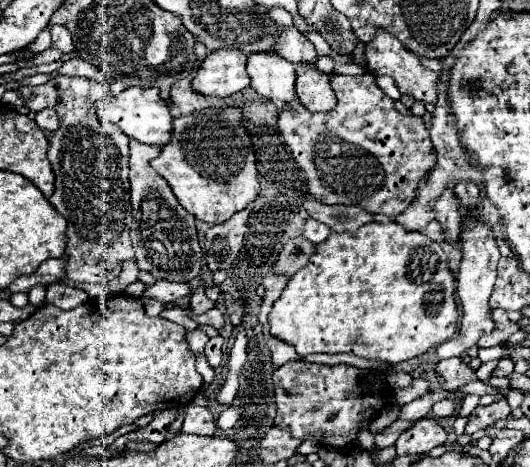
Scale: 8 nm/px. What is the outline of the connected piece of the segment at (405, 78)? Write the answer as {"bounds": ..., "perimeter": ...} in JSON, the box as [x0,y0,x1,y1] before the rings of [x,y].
{"bounds":[364,28,438,102],"perimeter":[[[376,28],[374,32],[374,40],[366,42],[364,46],[364,54],[368,60],[368,70],[376,76],[380,74],[388,74],[396,80],[396,86],[402,94],[412,94],[416,100],[420,102],[436,102],[436,82],[438,82],[438,72],[426,70],[418,58],[414,58],[414,54],[410,50],[406,50],[402,46],[402,42],[398,42],[396,36],[392,36],[388,30]]]}

